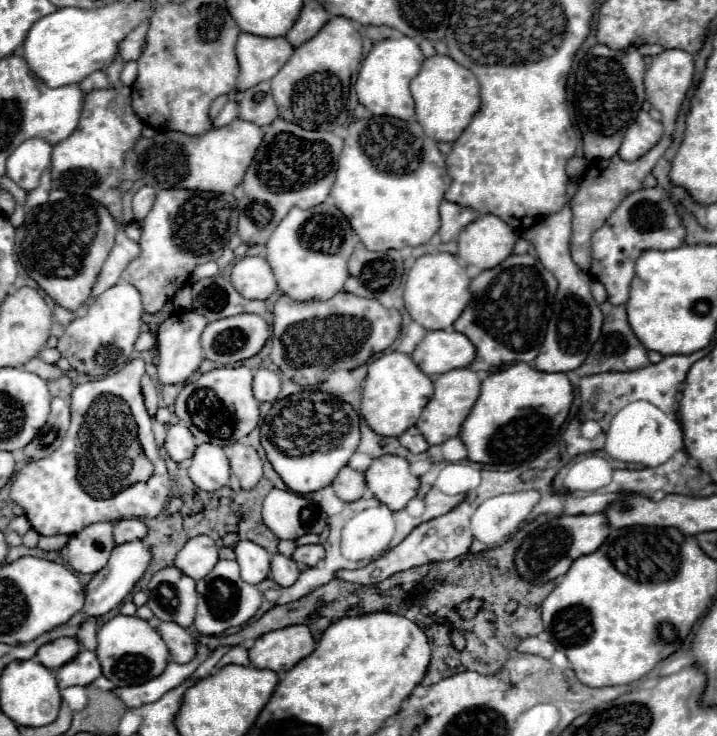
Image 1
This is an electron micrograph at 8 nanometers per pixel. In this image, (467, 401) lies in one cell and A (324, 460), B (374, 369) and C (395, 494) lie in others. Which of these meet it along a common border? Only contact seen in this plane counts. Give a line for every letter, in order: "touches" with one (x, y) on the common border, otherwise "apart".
A: apart
B: touches (427, 402)
C: apart

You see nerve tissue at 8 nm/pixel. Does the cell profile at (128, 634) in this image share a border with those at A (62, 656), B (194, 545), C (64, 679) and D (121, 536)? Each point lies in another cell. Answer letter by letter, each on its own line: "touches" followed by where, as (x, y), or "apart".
A: apart
B: apart
C: touches (99, 662)
D: apart

